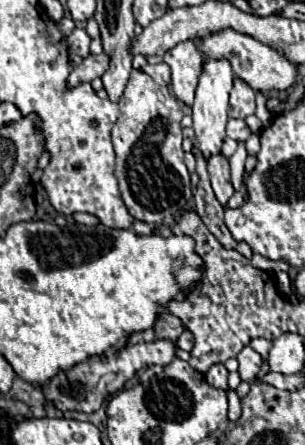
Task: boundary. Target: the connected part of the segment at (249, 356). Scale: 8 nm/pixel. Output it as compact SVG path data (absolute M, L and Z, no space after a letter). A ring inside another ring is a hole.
M245 347L239 355L237 355L237 361L239 361L239 375L243 381L253 381L255 375L259 373L261 365L263 365L263 359L257 351L253 351L251 347Z

